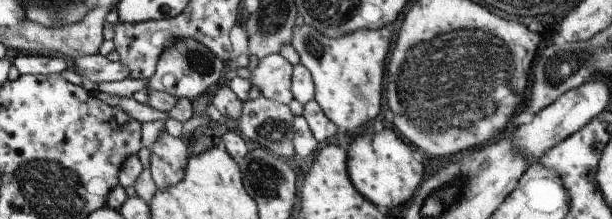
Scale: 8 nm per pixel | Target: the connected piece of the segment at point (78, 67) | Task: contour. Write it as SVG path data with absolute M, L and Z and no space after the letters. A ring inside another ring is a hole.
M89 55L74 58L73 71L94 84L130 79L128 68L120 62L110 62L104 56Z

